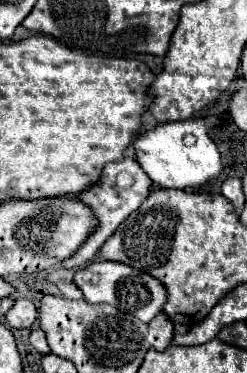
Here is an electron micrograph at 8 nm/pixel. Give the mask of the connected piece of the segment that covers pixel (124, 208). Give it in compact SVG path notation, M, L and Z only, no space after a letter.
M124 155L124 157L122 157L120 161L116 161L116 163L106 163L106 165L104 165L104 171L102 171L102 175L100 175L100 183L88 187L88 191L80 191L78 195L72 195L74 199L82 201L86 207L92 209L92 213L96 215L96 221L98 221L98 223L96 223L94 233L80 245L80 249L78 249L72 257L64 259L62 265L64 265L66 269L78 269L80 265L90 263L90 261L96 257L96 253L100 251L102 243L104 243L104 241L118 229L118 225L120 225L132 211L136 211L136 209L140 207L140 203L148 197L150 187L152 187L152 181L148 179L148 175L144 175L144 171L142 171L142 167L136 163L134 155Z

